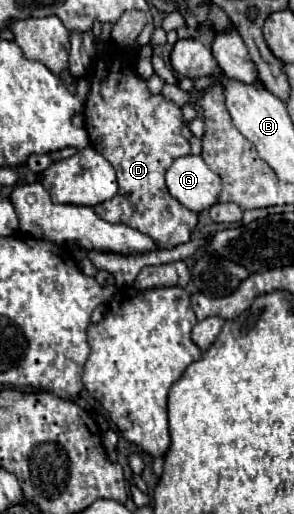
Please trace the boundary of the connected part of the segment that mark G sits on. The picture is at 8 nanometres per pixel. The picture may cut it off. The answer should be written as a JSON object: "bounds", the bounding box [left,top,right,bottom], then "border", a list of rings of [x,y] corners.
{"bounds":[166,156,220,212],"border":[[[200,156],[176,158],[166,172],[166,186],[172,198],[192,212],[202,212],[218,202],[220,176],[214,174]]]}

